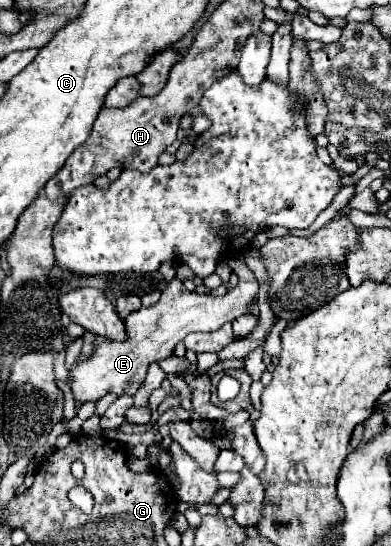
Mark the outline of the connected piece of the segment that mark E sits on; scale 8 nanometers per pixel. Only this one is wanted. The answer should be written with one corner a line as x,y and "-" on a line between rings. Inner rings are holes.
229,256
227,262
229,262
229,266
237,272
239,284
237,284
235,288
227,290
223,296
211,296
211,294
195,294
195,292
189,292
189,290
183,286
183,282
179,282
177,278
173,278
173,280
169,282
169,286
163,290
161,300
159,300
157,304
147,306
147,308
143,306
141,310
137,310
137,312
133,312
131,316
127,316
125,320
127,320
127,336
129,336
129,340
125,340
125,342
103,340
103,342
95,348
91,360
81,362
81,364
75,364
73,370
69,372
69,374
71,374
69,386
71,386
73,394
75,394
75,400
77,400
77,402
91,402
91,400
103,398
105,394
129,394
129,396
133,396
133,394
139,390
141,382
145,380
147,366
149,366
151,362
155,362
155,360
163,360
163,358
171,356
173,348
175,348
187,334
191,334
191,332
213,332
213,330
219,330
223,324
233,322
233,320
237,320
237,318
243,316
243,314
249,314
249,306
251,306
251,302
253,302
255,296
257,296
259,284
257,284
253,272
247,268
247,264
243,262
241,256

